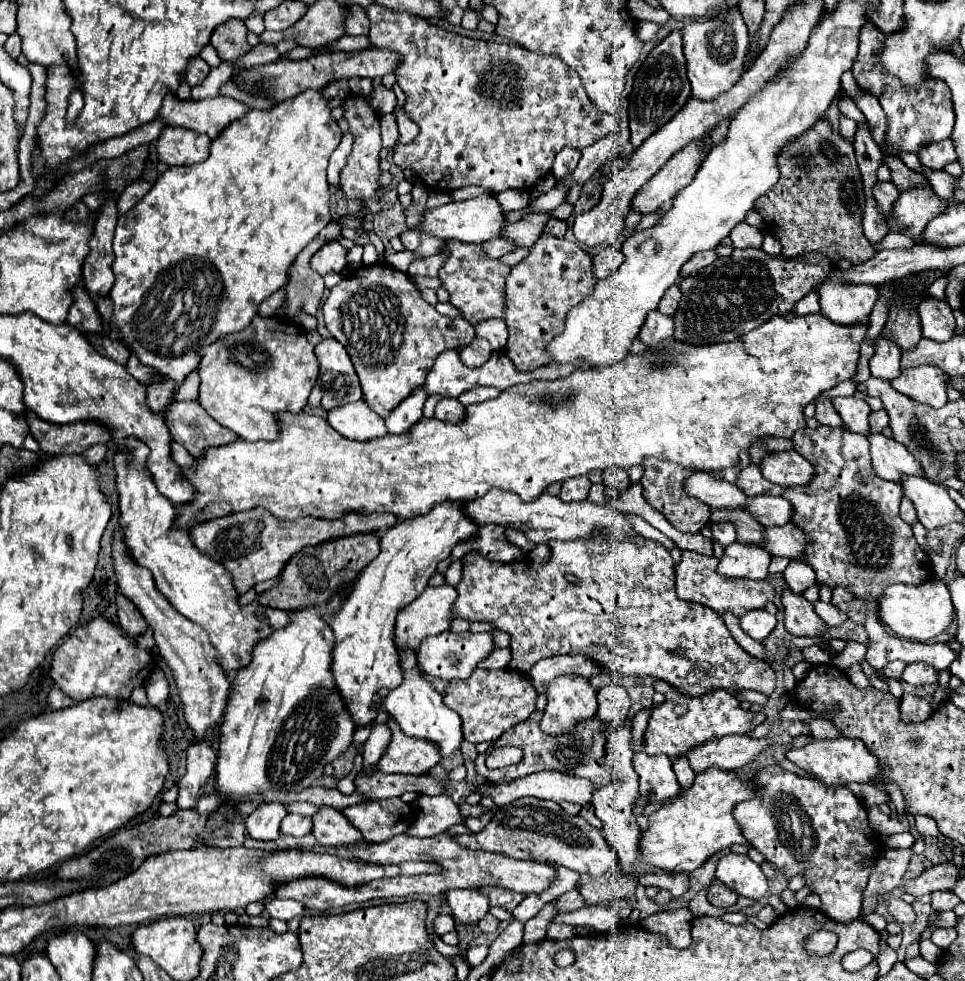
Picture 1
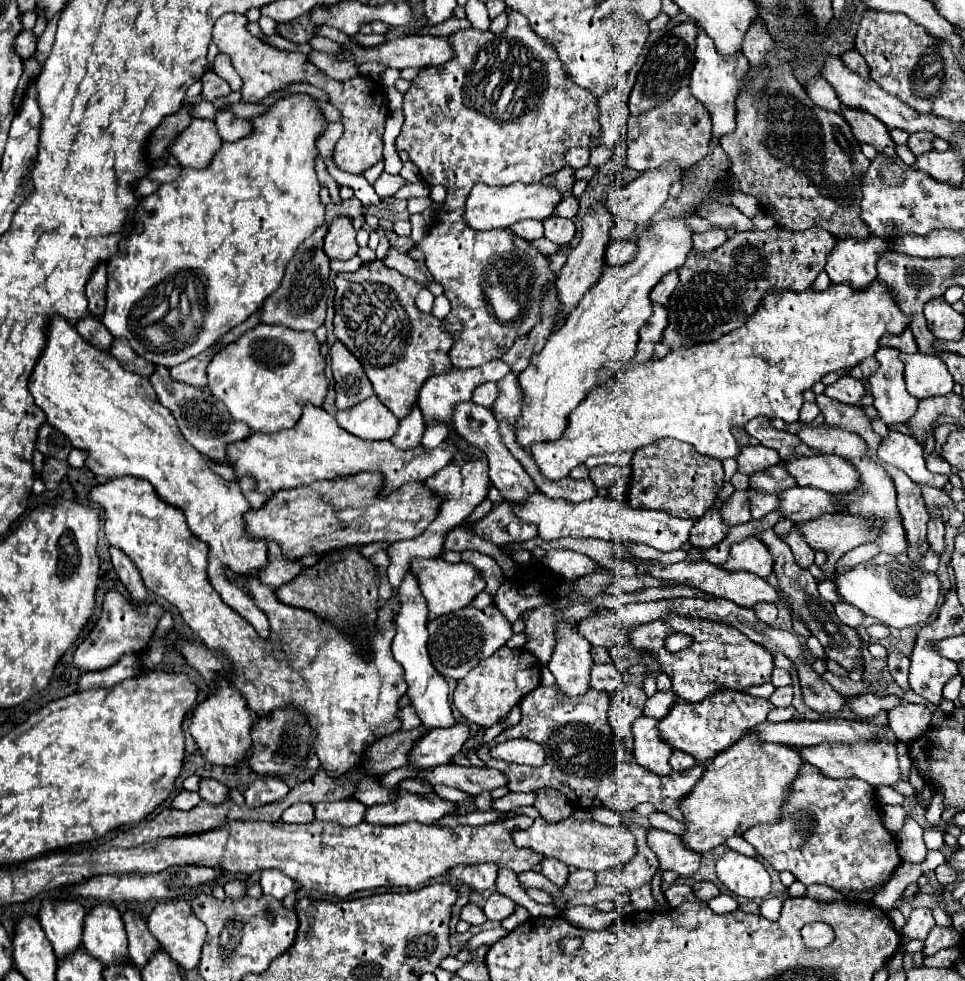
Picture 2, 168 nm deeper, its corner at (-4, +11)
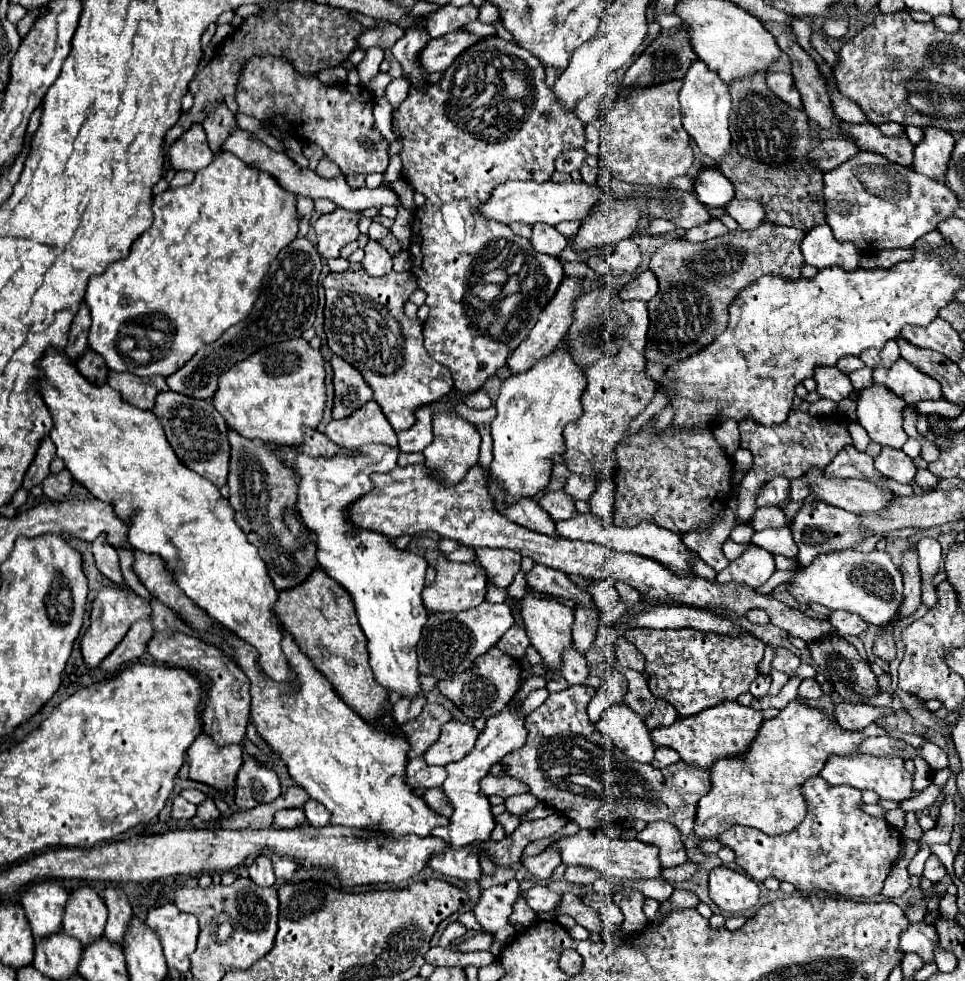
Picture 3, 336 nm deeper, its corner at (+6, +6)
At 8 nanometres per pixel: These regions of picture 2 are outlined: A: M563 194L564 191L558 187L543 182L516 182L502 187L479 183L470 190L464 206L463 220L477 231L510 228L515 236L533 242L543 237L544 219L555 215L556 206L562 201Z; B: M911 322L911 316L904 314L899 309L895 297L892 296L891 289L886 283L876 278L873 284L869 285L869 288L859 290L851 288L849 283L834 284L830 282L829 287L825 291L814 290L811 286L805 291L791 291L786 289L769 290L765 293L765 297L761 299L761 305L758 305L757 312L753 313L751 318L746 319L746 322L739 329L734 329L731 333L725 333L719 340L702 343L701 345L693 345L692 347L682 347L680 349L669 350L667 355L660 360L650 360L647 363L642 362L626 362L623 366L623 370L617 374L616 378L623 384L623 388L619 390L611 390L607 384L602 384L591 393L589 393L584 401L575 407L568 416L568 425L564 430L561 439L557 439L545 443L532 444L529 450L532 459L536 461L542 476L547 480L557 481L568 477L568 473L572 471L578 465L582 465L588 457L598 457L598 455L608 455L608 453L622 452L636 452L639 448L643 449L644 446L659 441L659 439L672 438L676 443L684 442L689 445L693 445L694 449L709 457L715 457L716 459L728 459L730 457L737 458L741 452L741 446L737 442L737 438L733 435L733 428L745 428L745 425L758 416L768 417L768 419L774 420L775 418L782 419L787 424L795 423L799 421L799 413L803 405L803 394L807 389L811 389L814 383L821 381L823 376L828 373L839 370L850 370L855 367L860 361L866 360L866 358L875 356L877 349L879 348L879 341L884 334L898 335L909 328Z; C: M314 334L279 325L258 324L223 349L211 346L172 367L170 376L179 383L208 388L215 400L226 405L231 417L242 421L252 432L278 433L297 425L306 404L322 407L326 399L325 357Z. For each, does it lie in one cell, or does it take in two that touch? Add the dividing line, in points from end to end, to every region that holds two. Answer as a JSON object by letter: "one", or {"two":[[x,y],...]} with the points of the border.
{"A":{"two":[[543,221],[526,218],[517,220],[508,227]]},"B":"one","C":{"two":[[219,350],[206,367],[207,387]]}}

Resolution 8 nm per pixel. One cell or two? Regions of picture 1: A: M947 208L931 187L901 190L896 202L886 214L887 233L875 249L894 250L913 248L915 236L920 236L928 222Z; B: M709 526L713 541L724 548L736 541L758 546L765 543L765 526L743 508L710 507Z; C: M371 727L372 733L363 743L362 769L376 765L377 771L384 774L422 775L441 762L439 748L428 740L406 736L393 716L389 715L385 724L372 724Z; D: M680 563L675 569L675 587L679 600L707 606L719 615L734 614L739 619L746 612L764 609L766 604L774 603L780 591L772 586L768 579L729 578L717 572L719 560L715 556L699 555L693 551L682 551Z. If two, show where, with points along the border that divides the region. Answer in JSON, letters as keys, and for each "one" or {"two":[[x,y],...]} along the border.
{"A":{"two":[[887,233],[889,231],[896,231],[912,239]]},"B":{"two":[[709,523],[728,520],[734,527],[737,540]]},"C":{"two":[[385,724],[389,727],[390,738],[375,764]]},"D":"one"}

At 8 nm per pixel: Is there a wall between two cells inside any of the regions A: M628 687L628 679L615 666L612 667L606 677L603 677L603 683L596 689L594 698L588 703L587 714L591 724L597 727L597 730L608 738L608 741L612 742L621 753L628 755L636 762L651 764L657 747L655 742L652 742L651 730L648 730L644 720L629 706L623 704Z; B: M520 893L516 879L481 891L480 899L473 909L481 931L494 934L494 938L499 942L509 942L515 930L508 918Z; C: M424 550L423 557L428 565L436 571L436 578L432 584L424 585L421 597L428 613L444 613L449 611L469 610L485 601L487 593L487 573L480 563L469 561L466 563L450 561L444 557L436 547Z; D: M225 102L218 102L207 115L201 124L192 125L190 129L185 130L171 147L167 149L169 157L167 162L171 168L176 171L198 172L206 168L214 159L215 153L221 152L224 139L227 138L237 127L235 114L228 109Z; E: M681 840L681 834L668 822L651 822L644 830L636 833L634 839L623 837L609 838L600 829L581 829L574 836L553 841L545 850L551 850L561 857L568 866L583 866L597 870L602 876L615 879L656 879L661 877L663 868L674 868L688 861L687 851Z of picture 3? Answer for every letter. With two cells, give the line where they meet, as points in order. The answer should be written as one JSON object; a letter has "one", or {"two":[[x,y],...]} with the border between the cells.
{"A":{"two":[[622,704],[611,705],[601,715],[597,726]]},"B":"one","C":"one","D":{"two":[[201,124],[205,131],[208,145],[214,153]]},"E":{"two":[[634,838],[653,845],[658,850],[658,859],[663,867]]}}

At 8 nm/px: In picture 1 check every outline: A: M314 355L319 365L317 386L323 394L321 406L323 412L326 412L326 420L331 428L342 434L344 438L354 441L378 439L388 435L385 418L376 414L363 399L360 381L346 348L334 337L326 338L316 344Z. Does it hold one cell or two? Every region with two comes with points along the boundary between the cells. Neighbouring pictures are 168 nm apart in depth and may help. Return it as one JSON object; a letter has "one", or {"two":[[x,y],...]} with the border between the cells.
{"A":{"two":[[362,399],[332,407],[326,412]]}}

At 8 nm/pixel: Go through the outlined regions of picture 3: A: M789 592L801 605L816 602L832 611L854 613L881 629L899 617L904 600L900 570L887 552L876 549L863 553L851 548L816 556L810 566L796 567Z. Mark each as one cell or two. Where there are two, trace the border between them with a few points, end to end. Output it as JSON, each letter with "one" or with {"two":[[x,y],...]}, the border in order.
{"A":"one"}

